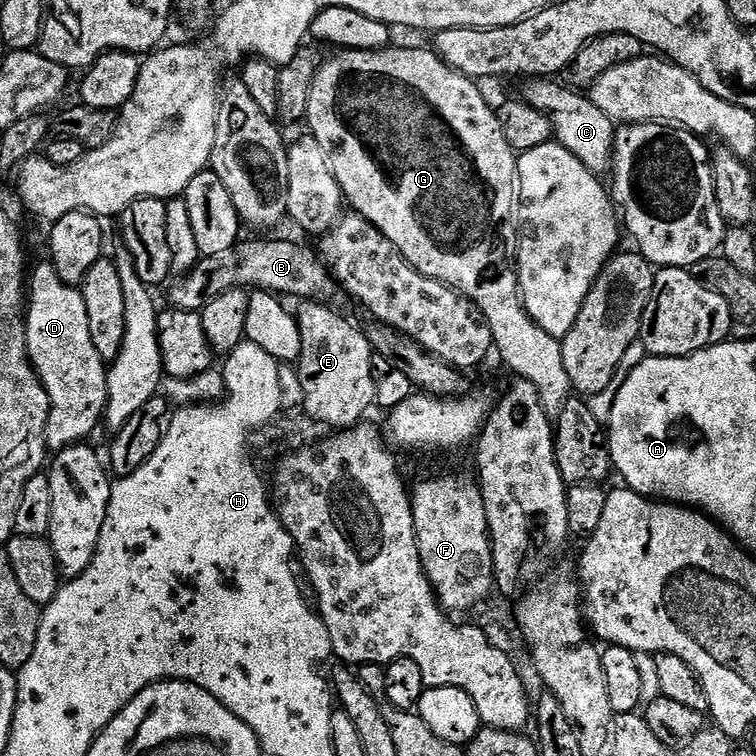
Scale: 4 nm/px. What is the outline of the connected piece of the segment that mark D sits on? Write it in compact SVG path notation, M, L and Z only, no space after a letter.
M44 262L37 266L36 270L31 271L30 281L26 286L26 323L24 325L24 337L28 343L28 357L32 360L32 364L36 367L37 374L40 375L42 386L46 390L46 394L50 398L50 418L46 428L46 438L48 439L48 447L53 453L61 452L64 448L69 448L71 444L79 444L87 441L88 435L95 430L96 427L101 427L102 421L105 419L105 408L108 402L107 380L108 371L106 361L98 354L98 349L94 347L94 338L90 336L90 317L86 314L86 302L82 298L79 287L62 282L62 278L58 276L58 270L54 268L52 263Z

